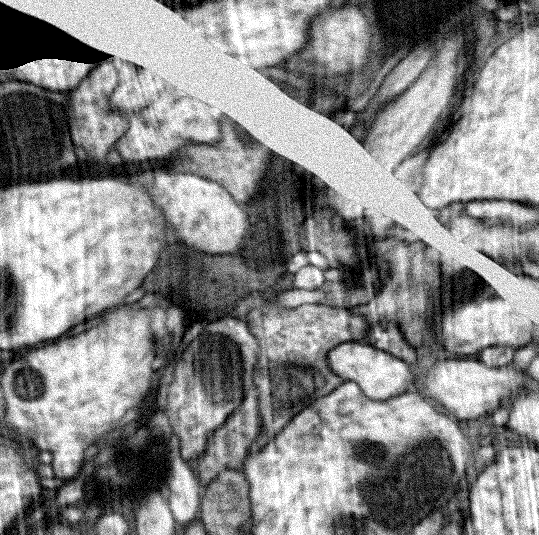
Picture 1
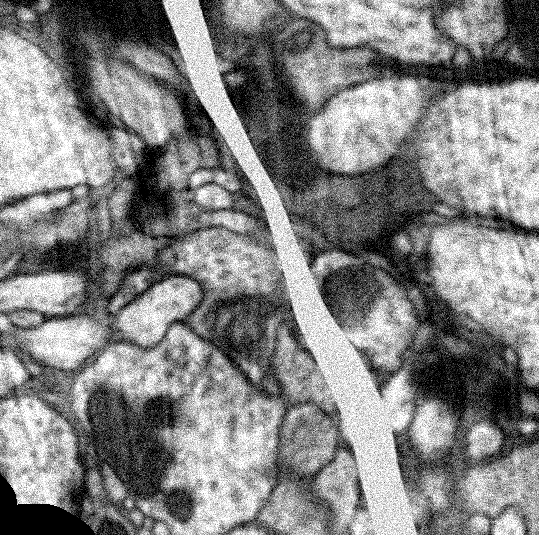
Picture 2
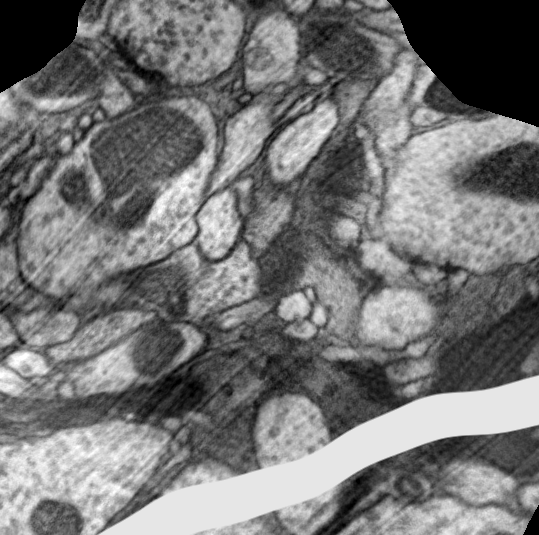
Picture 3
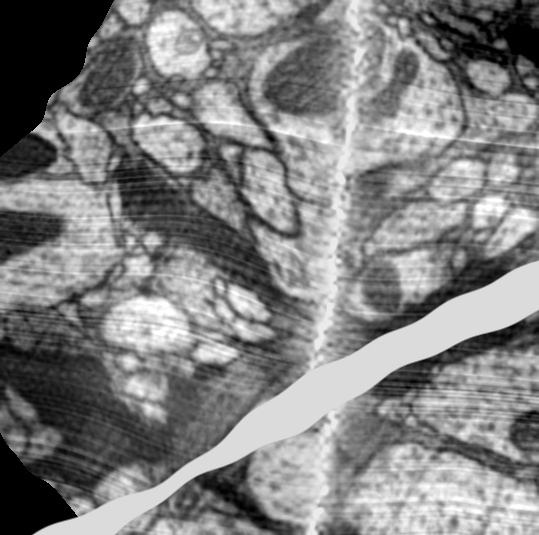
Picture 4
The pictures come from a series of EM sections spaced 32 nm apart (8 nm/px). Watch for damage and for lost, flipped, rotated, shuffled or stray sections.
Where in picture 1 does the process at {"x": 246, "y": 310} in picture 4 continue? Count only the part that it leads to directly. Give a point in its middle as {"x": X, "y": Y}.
{"x": 311, "y": 277}

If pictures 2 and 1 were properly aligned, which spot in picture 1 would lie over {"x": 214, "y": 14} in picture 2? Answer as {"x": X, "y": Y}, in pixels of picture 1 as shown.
{"x": 375, "y": 42}

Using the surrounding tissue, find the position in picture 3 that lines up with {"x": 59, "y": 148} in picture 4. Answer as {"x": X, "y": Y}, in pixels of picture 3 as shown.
{"x": 419, "y": 98}

